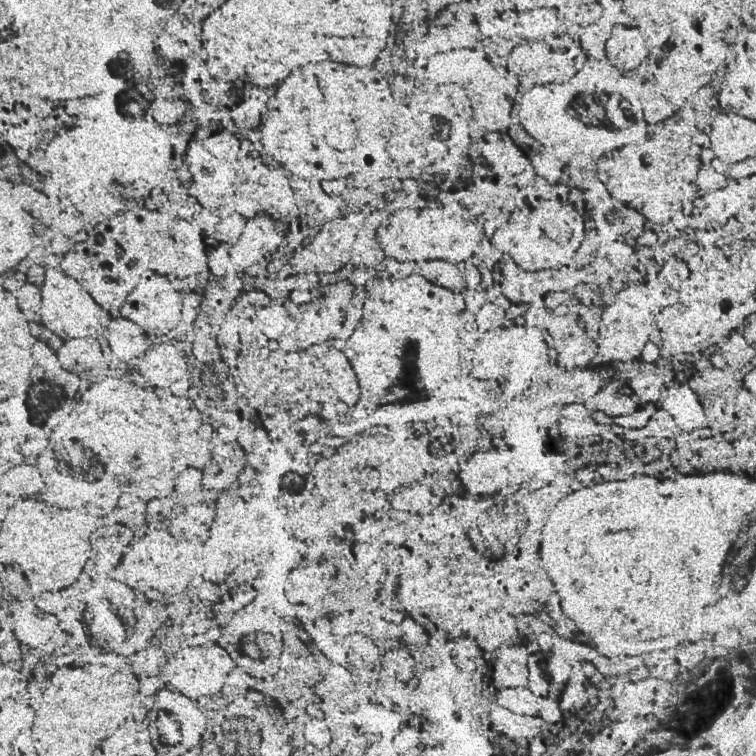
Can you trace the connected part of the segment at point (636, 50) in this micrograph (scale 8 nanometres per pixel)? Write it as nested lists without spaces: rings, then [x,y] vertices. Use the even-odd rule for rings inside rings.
[[[620,26],[614,30],[610,40],[608,60],[620,70],[636,70],[646,64],[650,52],[638,26]]]

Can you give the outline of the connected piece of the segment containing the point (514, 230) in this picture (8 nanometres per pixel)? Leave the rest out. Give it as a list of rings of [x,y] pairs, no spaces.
[[[562,198],[555,202],[538,201],[534,206],[514,210],[512,216],[496,228],[492,244],[526,272],[542,272],[548,268],[560,270],[572,260],[584,238],[585,212],[567,205]]]

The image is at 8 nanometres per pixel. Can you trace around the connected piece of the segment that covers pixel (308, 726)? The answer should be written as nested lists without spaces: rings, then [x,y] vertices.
[[[312,718],[312,720],[308,720],[306,724],[302,724],[302,726],[300,726],[298,734],[300,734],[306,742],[310,742],[310,744],[318,746],[320,750],[322,750],[322,748],[326,748],[326,746],[330,744],[330,732],[328,732],[328,728],[326,728],[324,720],[314,720],[314,718]]]

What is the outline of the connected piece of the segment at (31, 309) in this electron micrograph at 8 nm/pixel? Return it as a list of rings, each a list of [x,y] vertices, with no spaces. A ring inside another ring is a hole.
[[[26,284],[24,288],[18,290],[18,302],[20,302],[20,310],[26,316],[28,322],[40,322],[40,302],[42,302],[42,294],[40,288],[34,284]]]

